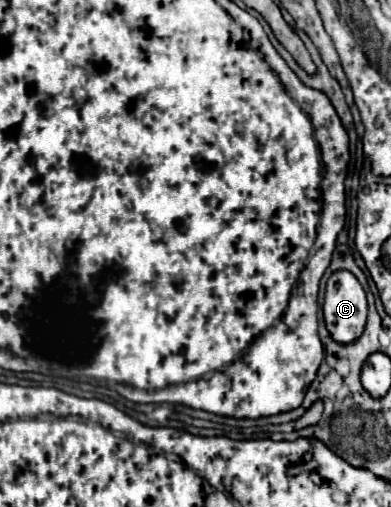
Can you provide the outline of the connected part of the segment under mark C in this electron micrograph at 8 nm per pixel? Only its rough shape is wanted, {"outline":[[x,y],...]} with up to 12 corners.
{"outline":[[334,271],[326,283],[324,321],[338,343],[366,325],[358,279]]}

